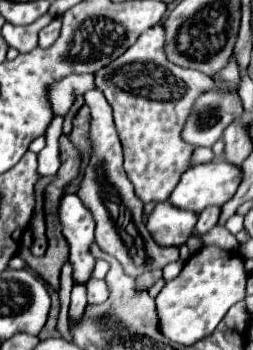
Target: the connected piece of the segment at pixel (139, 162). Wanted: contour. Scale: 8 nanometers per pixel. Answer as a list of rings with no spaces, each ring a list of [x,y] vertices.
[[[155,25],[139,35],[137,43],[117,61],[95,73],[97,89],[101,89],[113,107],[117,133],[125,153],[125,171],[135,185],[137,197],[147,201],[165,201],[177,185],[193,147],[181,141],[181,125],[193,107],[193,101],[213,85],[209,75],[181,69],[167,61],[163,51],[163,29]]]

